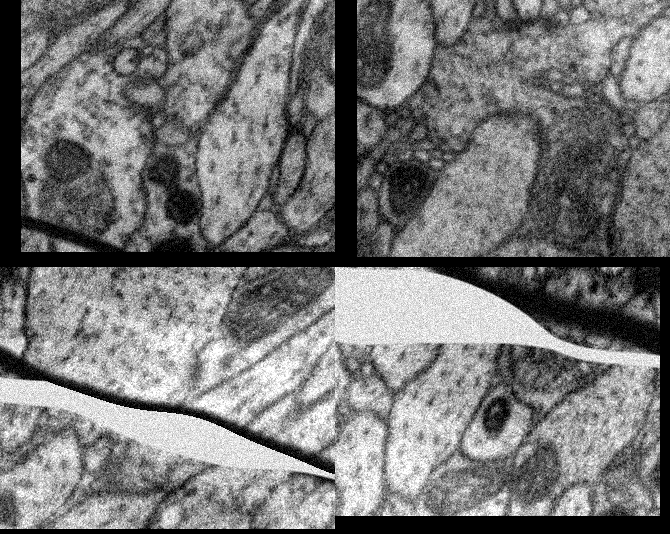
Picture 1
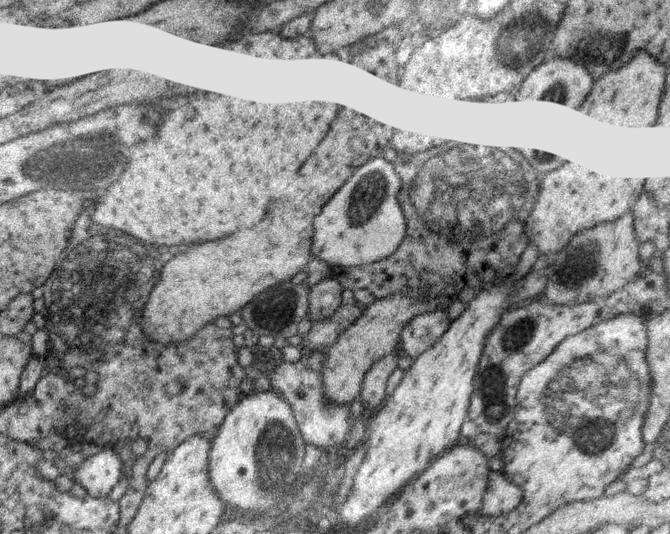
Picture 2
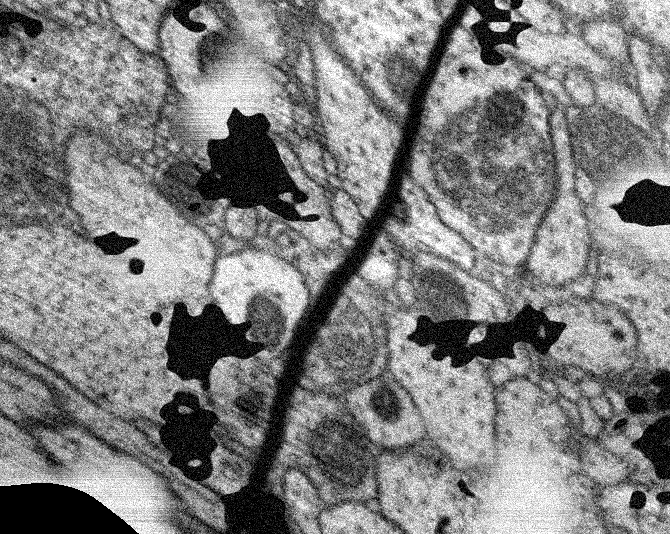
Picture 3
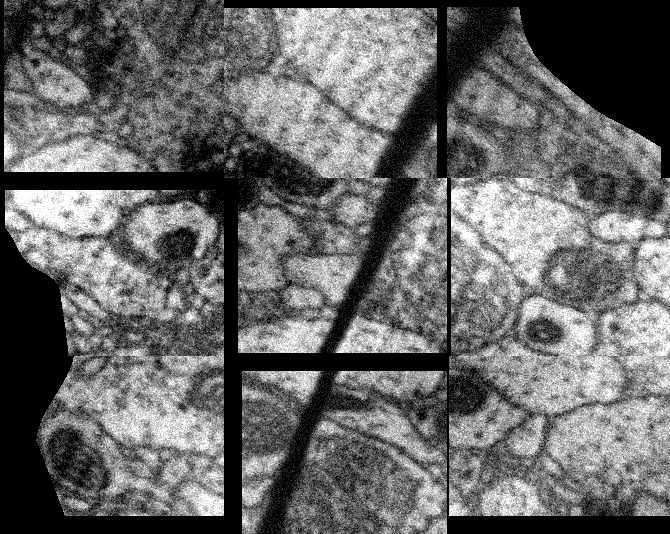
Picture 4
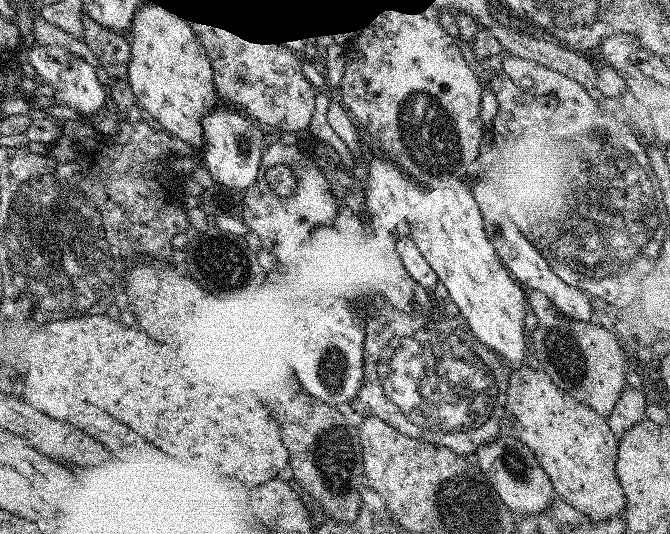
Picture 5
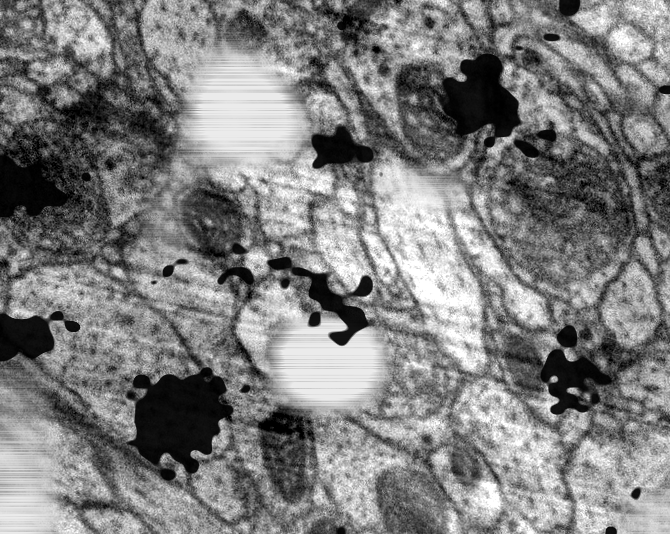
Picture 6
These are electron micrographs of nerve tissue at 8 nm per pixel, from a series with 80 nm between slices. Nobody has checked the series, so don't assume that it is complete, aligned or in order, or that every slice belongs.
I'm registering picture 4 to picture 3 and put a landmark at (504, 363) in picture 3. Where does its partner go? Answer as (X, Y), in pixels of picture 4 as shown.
(516, 431)

